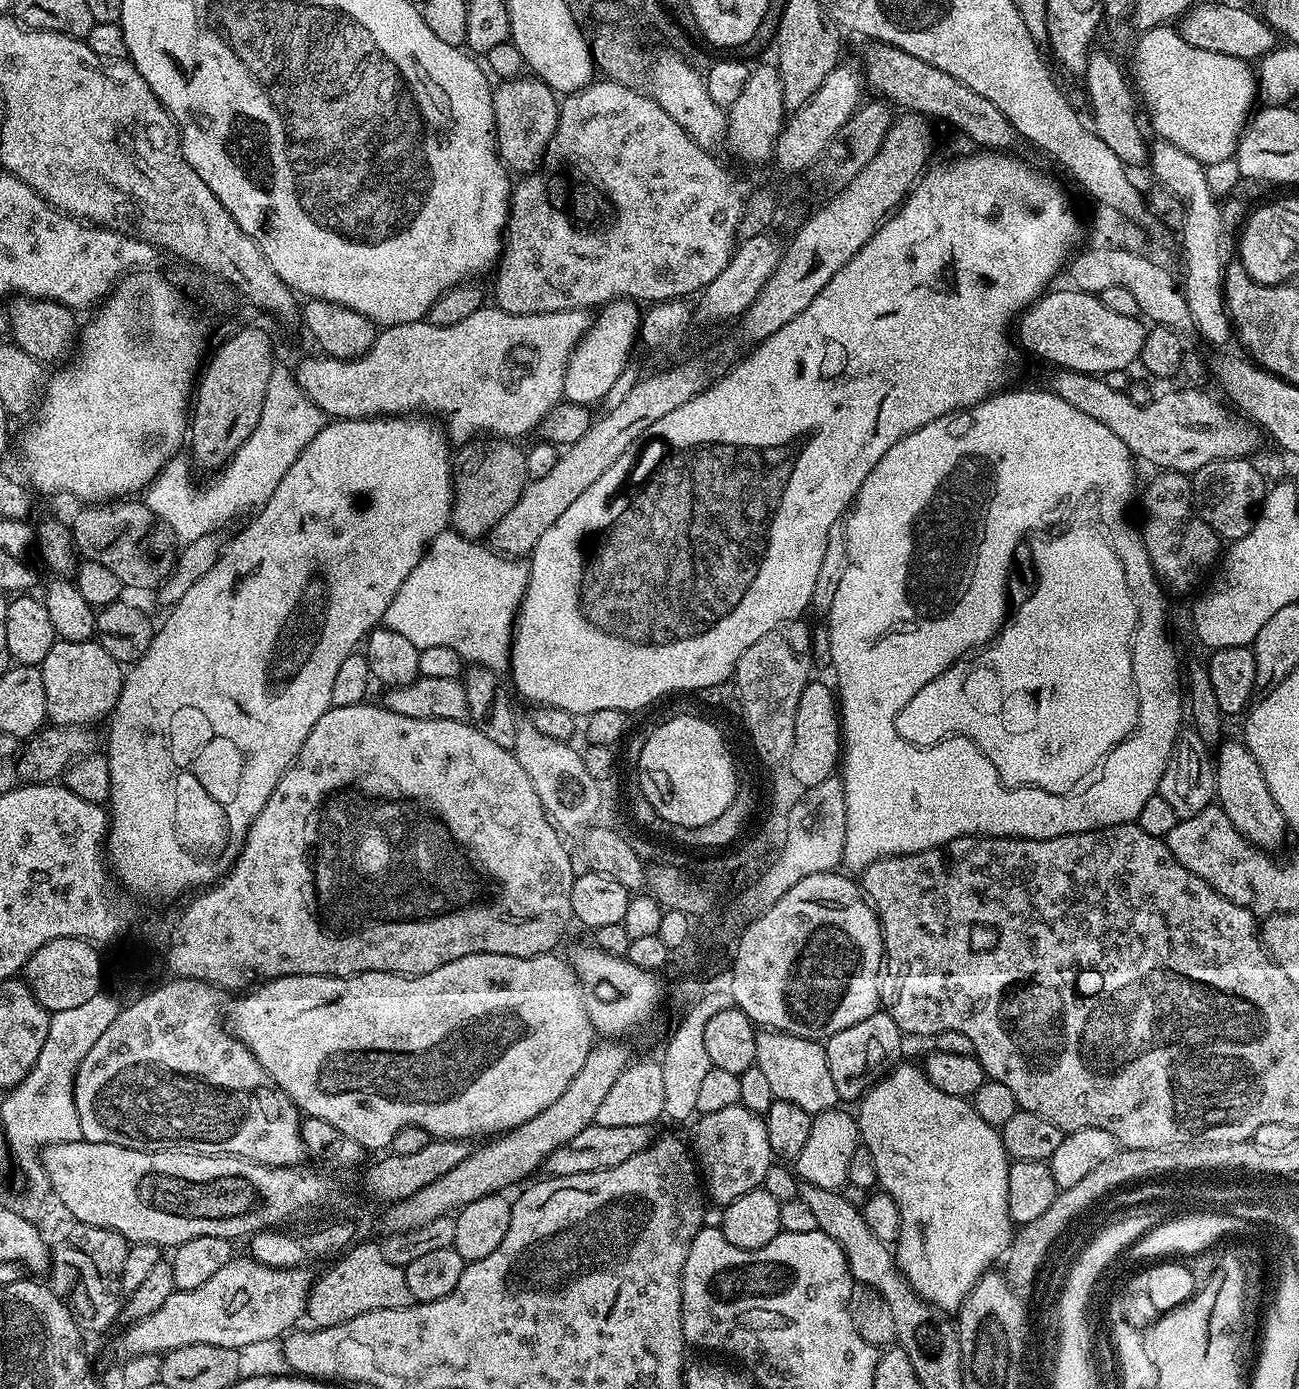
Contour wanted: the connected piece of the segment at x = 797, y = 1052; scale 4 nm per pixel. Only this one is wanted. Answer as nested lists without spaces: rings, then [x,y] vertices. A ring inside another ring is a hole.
[[[757,1031],[754,1066],[762,1070],[778,1100],[794,1102],[794,1106],[813,1114],[837,1107],[838,1097],[834,1081],[830,1079],[830,1066],[826,1066],[826,1054],[821,1041],[804,1040],[801,1036],[788,1036],[784,1032]]]

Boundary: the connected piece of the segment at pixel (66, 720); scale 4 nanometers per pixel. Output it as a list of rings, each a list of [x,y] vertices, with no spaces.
[[[57,639],[49,647],[46,658],[40,661],[42,686],[46,686],[46,710],[53,725],[95,725],[95,720],[107,717],[116,709],[120,691],[124,685],[125,669],[110,658],[95,639],[70,642]]]

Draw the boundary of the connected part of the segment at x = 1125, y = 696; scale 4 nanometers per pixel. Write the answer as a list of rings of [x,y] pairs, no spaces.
[[[1094,538],[1090,540],[1088,548],[1080,552],[1072,552],[1072,558],[1066,558],[1064,552],[1054,552],[1054,542],[1036,543],[1035,555],[1036,564],[1039,564],[1040,575],[1034,579],[1036,589],[1029,594],[1028,600],[1020,604],[1016,613],[1012,612],[1008,617],[1006,630],[995,643],[995,651],[985,653],[984,657],[975,666],[952,669],[944,676],[944,680],[936,681],[936,684],[929,684],[928,688],[920,692],[920,696],[913,699],[907,697],[896,715],[896,733],[906,742],[910,742],[915,748],[925,750],[931,749],[939,740],[947,736],[965,736],[970,743],[976,747],[979,755],[990,758],[996,775],[1001,784],[1013,788],[1037,787],[1047,792],[1057,794],[1068,794],[1083,776],[1091,777],[1093,773],[1103,764],[1105,756],[1108,756],[1120,745],[1120,741],[1128,737],[1129,732],[1136,727],[1138,722],[1138,694],[1136,683],[1132,673],[1132,636],[1136,632],[1136,603],[1126,586],[1126,577],[1120,568],[1117,567],[1116,557],[1109,551],[1105,544],[1098,544]]]

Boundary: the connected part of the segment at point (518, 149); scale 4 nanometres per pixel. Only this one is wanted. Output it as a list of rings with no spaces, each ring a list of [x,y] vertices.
[[[539,78],[524,79],[497,83],[492,93],[496,119],[496,150],[500,159],[513,173],[520,172],[516,174],[527,174],[541,167],[544,151],[554,138],[560,117],[560,100],[557,93]]]

